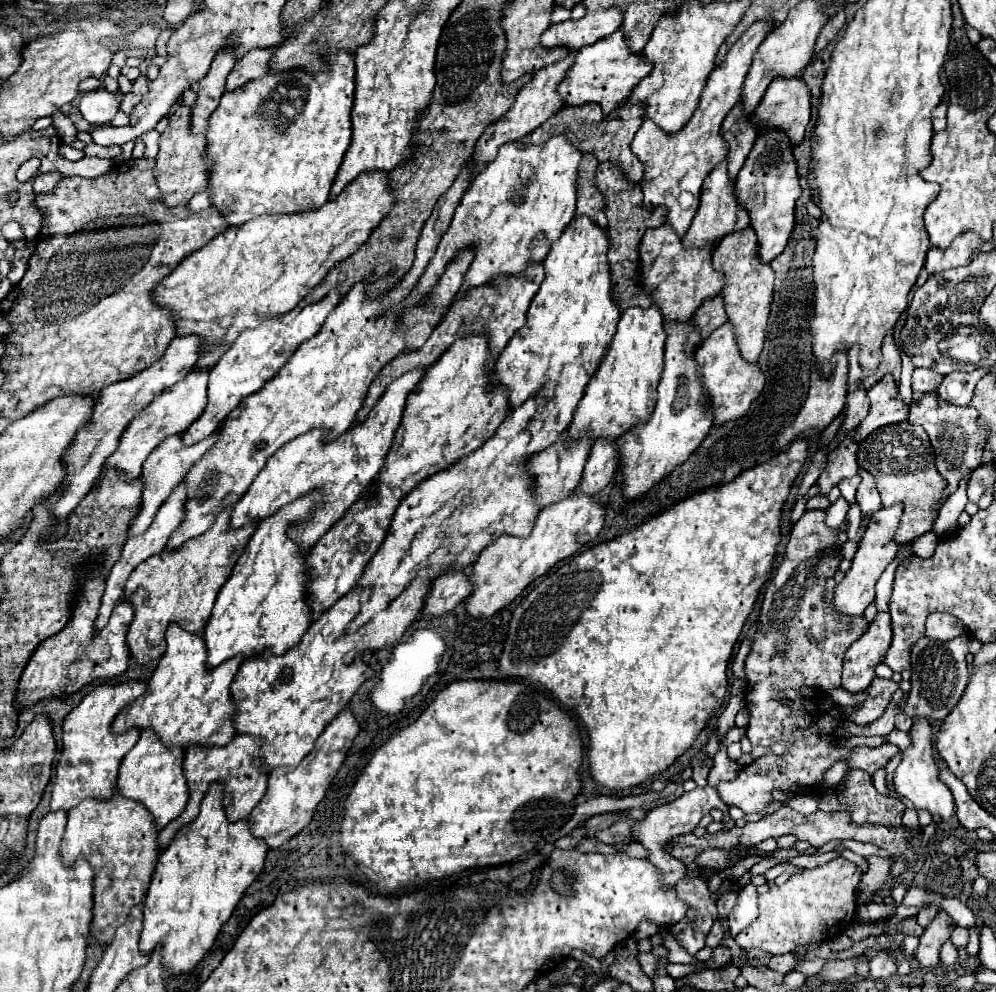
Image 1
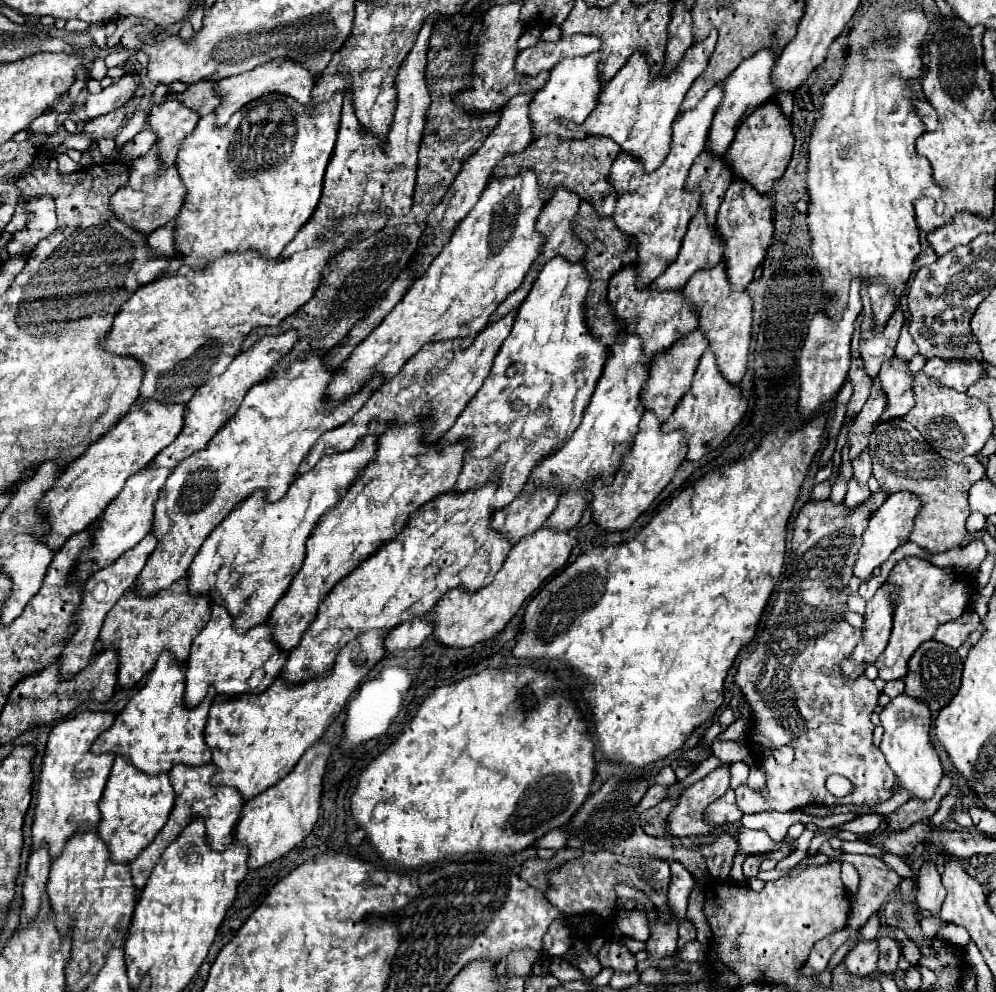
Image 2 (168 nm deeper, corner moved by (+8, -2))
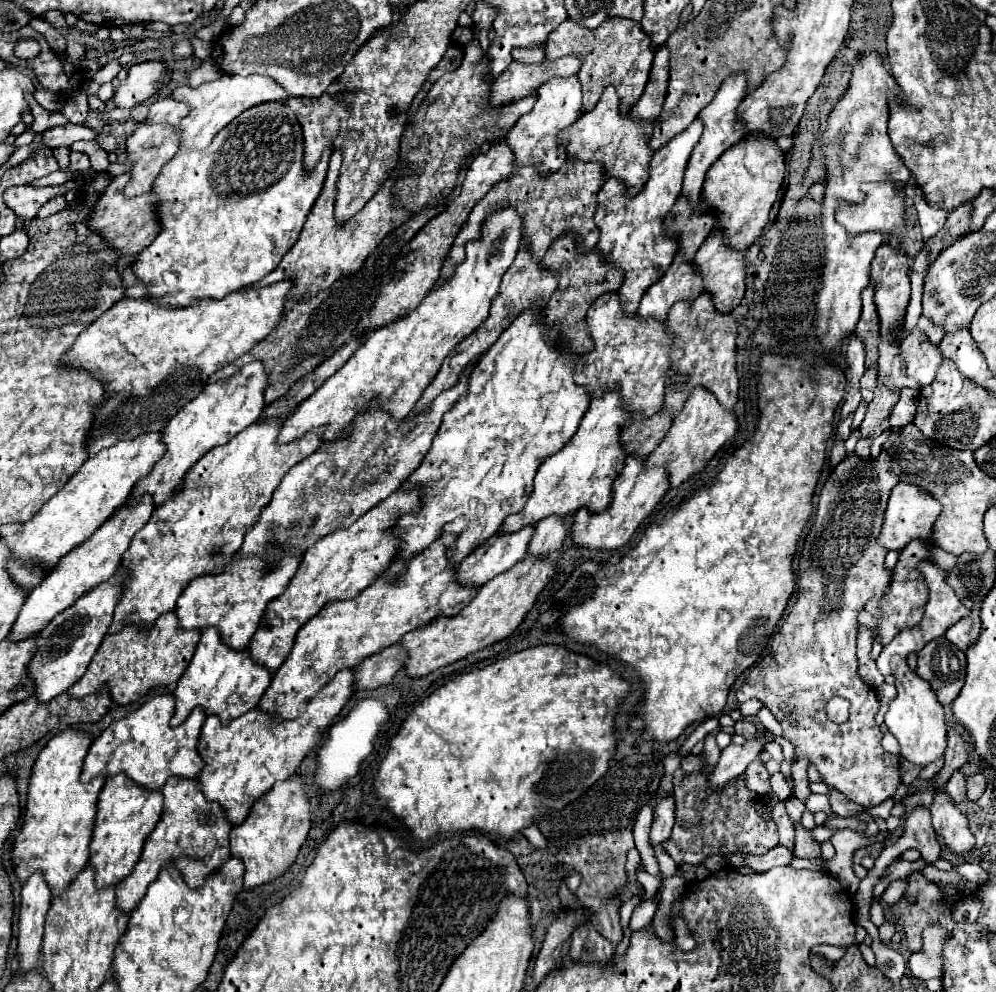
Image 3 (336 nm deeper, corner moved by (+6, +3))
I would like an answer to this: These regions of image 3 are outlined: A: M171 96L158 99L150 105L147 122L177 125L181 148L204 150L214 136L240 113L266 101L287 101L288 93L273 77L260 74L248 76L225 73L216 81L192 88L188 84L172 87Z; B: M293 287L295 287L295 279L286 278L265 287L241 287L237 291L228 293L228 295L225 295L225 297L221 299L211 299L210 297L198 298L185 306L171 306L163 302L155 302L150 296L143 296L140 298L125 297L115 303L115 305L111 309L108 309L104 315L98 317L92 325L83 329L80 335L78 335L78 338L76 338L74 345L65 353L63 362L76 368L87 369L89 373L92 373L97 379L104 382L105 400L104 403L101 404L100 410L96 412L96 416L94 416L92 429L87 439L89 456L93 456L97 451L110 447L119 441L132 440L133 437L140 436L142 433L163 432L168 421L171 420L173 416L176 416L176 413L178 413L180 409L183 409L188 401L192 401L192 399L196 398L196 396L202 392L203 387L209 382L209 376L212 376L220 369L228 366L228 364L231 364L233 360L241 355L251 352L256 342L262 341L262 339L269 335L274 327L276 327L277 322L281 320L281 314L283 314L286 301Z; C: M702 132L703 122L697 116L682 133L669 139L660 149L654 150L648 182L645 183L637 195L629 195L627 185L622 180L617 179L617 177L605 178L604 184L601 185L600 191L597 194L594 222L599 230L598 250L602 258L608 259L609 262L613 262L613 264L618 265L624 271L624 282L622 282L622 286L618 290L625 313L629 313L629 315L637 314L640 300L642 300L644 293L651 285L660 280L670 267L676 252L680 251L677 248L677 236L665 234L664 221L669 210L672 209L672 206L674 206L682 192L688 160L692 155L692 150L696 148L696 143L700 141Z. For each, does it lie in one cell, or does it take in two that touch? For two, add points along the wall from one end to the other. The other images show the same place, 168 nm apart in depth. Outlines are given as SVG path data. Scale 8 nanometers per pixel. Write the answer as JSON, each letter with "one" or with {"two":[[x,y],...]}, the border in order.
{"A":{"two":[[170,96],[183,100],[190,108],[178,126]]},"B":"one","C":"one"}

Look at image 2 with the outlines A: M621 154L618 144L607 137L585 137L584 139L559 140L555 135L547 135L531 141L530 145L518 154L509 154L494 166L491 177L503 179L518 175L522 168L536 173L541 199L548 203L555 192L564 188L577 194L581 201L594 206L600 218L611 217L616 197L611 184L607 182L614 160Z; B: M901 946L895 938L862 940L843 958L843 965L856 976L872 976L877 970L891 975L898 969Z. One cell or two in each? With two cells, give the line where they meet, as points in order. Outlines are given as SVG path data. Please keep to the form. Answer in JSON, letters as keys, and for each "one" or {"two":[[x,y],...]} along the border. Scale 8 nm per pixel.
{"A":"one","B":{"two":[[877,940],[878,955],[877,969]]}}

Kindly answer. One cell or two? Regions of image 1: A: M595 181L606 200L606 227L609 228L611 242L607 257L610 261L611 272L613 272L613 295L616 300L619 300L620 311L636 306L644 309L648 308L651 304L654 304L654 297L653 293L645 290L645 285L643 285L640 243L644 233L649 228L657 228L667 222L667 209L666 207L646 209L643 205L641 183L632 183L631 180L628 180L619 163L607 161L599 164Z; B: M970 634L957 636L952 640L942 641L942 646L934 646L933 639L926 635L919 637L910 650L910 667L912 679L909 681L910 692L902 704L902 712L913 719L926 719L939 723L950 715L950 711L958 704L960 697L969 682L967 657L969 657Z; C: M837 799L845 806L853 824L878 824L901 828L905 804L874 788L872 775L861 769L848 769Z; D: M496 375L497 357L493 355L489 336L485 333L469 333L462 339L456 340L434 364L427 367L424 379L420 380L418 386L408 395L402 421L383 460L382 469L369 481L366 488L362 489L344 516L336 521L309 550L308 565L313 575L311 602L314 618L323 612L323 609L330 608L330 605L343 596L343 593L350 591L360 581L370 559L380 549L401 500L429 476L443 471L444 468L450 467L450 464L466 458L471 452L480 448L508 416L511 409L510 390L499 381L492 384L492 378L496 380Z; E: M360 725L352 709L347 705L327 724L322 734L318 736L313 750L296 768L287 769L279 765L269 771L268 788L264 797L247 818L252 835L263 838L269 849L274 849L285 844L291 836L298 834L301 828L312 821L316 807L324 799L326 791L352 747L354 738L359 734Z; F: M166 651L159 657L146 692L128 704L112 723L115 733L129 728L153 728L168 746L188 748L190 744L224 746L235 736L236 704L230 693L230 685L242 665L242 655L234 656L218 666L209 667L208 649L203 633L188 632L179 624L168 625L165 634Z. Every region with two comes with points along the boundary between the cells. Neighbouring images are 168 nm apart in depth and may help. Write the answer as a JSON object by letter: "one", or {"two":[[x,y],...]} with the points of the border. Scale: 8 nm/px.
{"A":"one","B":"one","C":"one","D":"one","E":"one","F":"one"}

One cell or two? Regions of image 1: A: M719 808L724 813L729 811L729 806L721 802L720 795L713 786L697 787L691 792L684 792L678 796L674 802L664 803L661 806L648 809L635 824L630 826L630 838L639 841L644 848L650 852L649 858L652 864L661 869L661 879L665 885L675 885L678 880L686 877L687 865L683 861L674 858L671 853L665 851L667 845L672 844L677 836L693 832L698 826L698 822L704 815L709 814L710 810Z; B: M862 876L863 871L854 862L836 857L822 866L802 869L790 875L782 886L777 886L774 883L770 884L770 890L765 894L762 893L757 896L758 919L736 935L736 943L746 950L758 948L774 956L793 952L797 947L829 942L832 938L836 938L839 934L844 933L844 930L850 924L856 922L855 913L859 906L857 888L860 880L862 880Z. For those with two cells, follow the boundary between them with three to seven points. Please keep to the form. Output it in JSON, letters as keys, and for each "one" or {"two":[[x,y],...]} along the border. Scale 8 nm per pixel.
{"A":"one","B":"one"}

